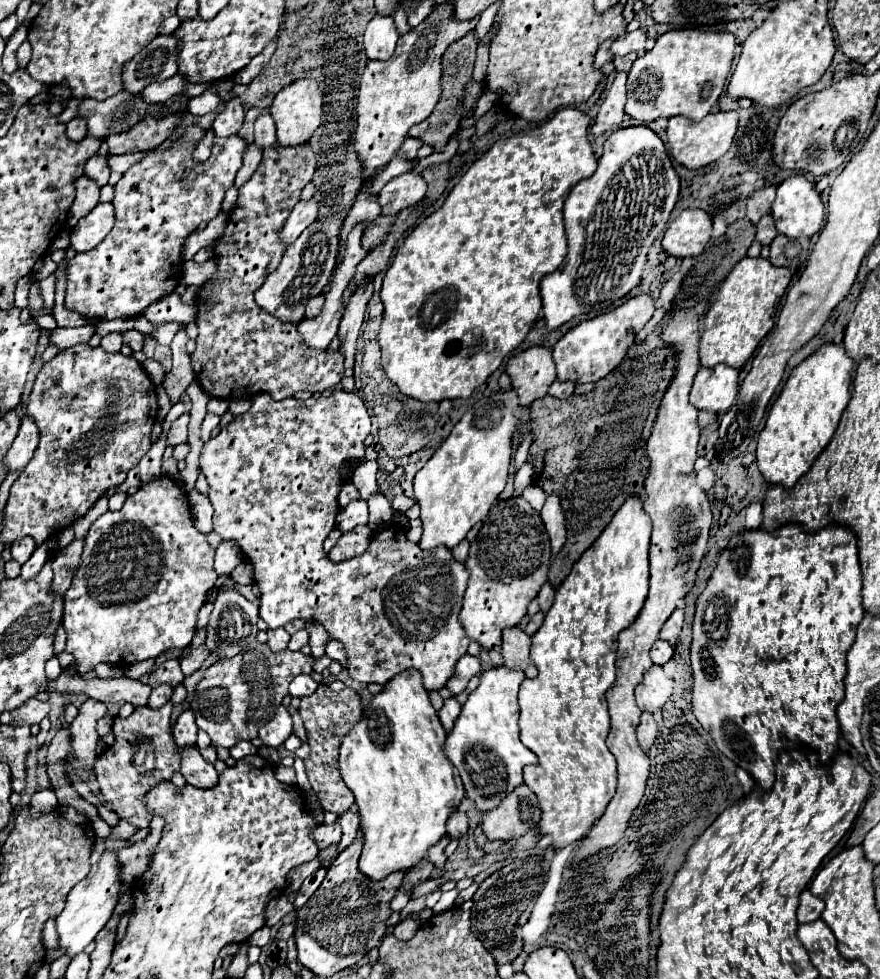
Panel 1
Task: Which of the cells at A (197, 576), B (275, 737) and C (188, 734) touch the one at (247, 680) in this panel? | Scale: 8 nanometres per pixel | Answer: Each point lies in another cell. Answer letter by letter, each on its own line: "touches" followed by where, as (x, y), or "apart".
A: apart
B: touches (267, 721)
C: touches (194, 717)

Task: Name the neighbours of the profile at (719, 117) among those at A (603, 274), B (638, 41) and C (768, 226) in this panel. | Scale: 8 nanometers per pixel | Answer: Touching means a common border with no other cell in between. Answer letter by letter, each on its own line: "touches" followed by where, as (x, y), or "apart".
A: touches (668, 151)
B: apart
C: apart

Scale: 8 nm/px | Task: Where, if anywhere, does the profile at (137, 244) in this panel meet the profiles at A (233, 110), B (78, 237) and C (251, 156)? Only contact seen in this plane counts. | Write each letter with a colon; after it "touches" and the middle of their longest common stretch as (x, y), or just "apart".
A: touches (226, 136)
B: touches (106, 236)
C: touches (241, 163)

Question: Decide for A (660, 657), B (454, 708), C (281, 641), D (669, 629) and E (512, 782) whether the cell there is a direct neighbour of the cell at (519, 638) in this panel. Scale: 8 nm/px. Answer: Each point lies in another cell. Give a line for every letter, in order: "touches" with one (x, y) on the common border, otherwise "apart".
A: apart
B: apart
C: apart
D: apart
E: touches (516, 668)

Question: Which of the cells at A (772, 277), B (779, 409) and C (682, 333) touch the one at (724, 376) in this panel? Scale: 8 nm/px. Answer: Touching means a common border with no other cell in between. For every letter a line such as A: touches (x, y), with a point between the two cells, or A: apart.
A: touches (720, 363)
B: apart
C: touches (690, 390)

